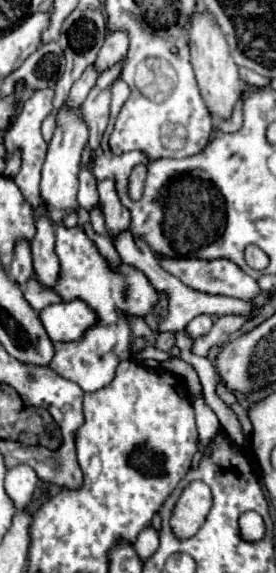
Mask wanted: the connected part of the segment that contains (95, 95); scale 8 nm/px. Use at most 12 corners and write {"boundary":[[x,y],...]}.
{"boundary":[[120,65],[102,73],[80,107],[90,149],[108,125],[110,85]]}

